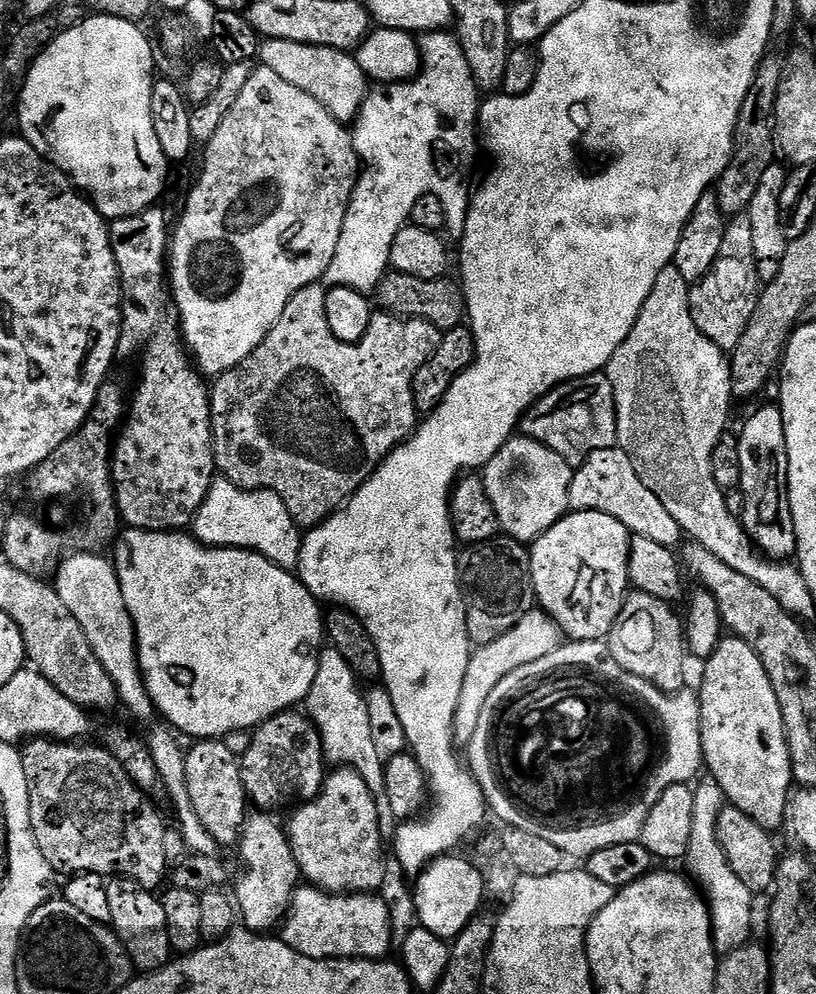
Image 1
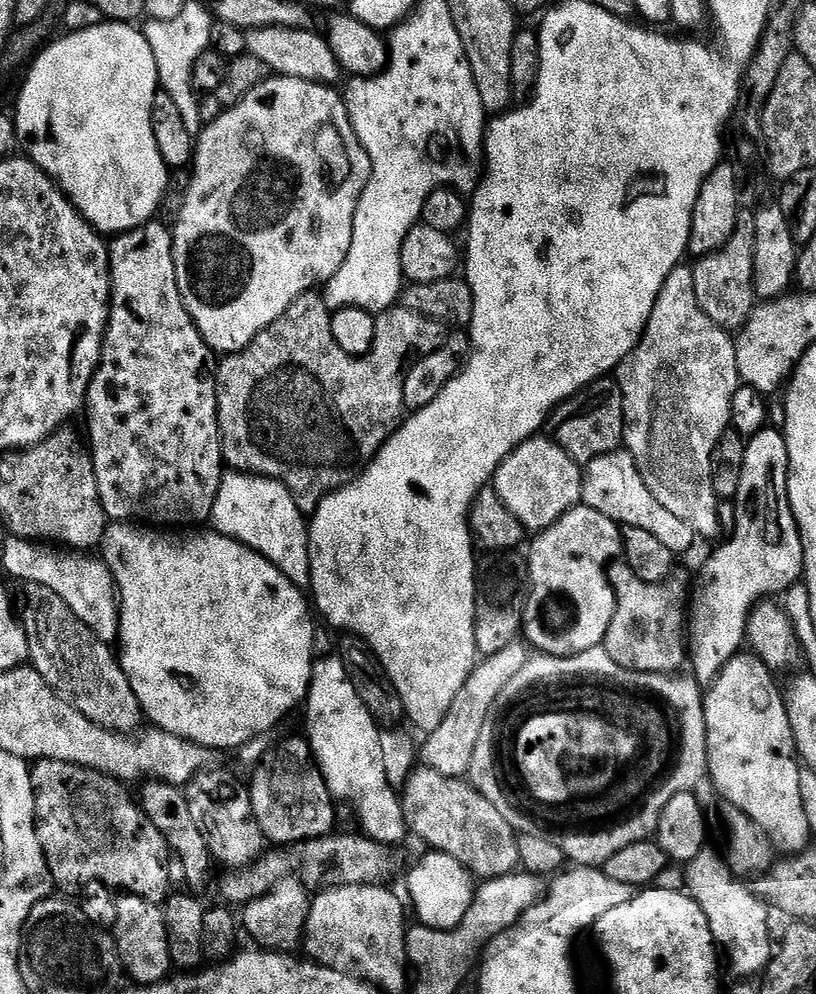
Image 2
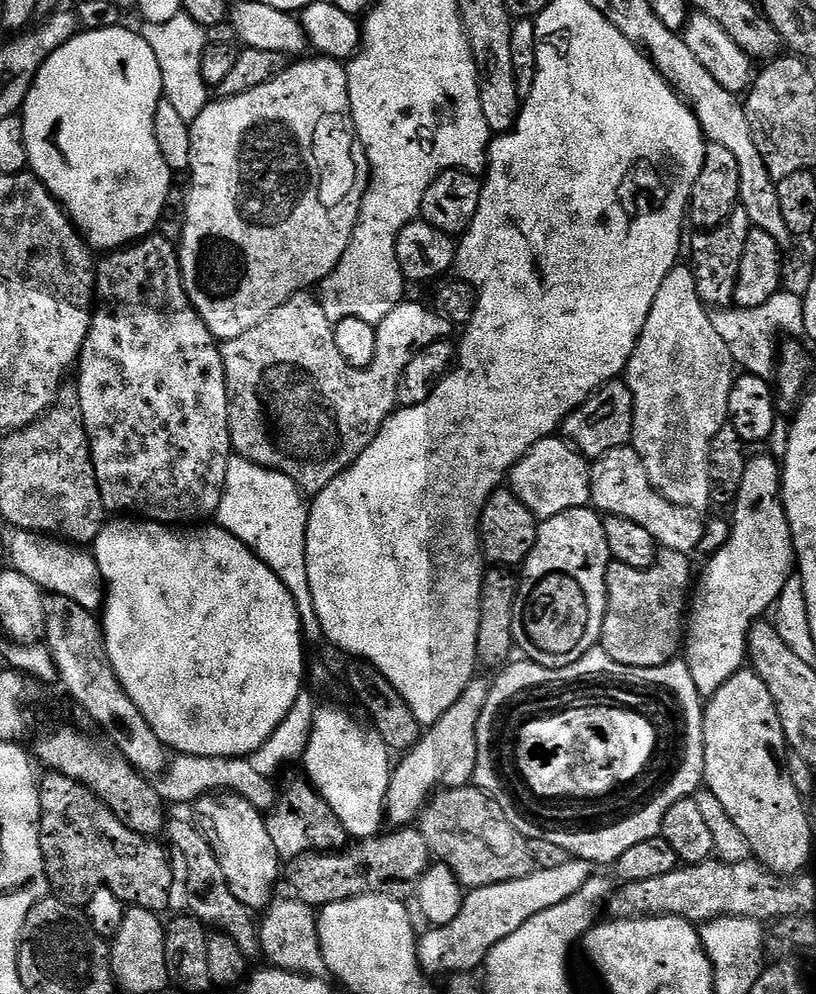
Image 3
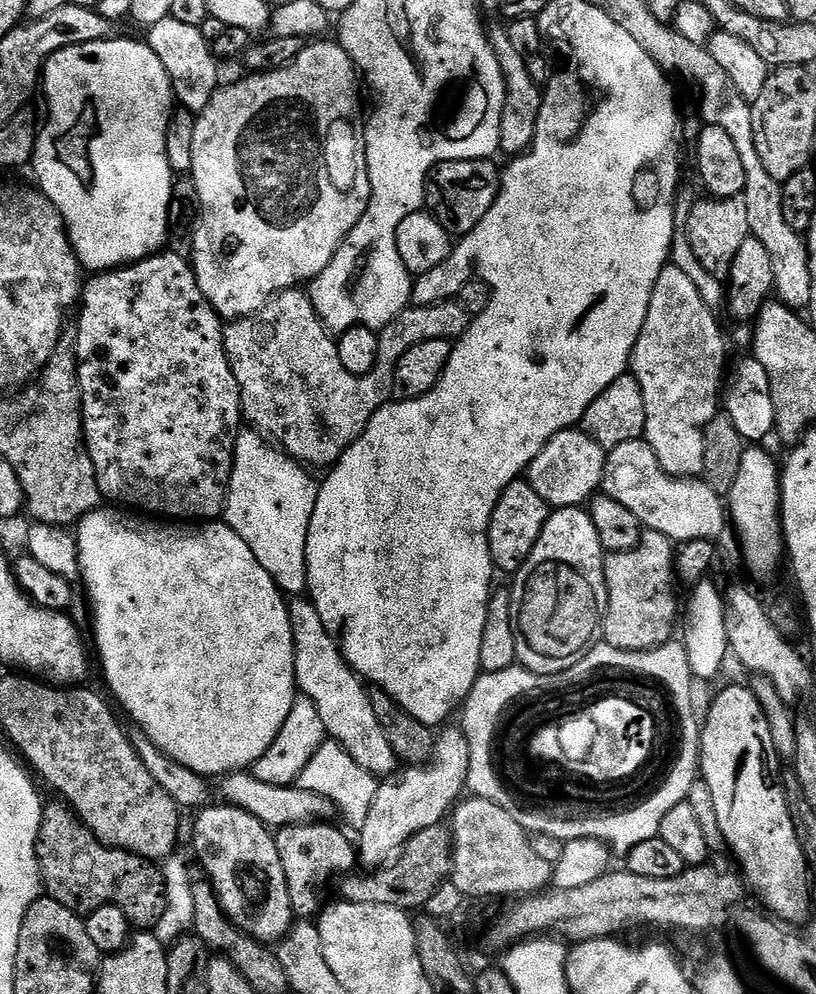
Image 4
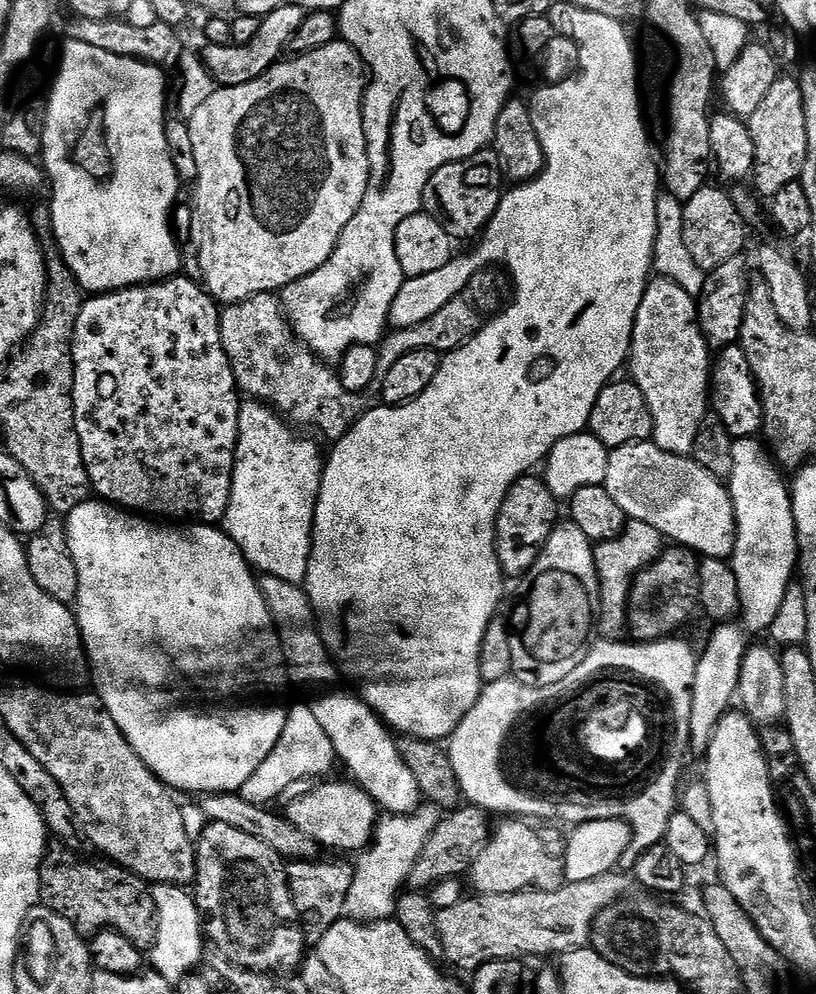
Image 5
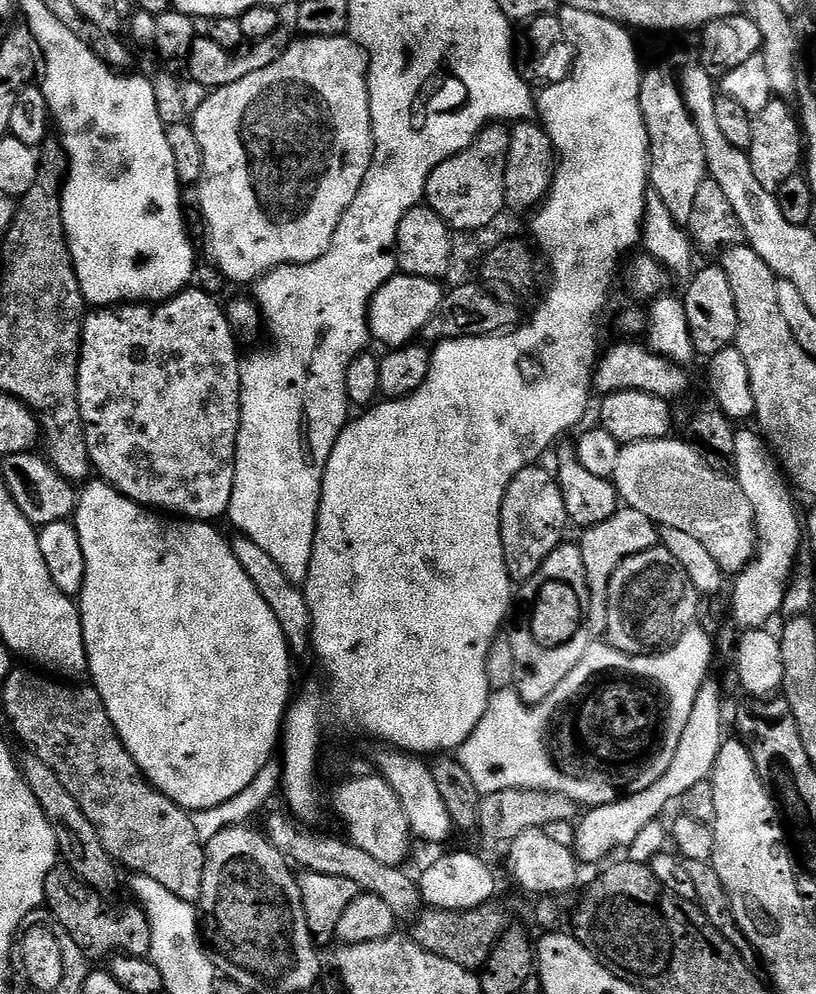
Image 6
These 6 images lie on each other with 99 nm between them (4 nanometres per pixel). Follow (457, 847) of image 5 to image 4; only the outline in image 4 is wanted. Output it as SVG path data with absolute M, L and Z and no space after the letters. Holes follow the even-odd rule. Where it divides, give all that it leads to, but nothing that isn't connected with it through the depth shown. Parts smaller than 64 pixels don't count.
M443 823L430 826L404 845L391 864L369 871L368 876L349 874L339 881L341 901L349 904L381 904L405 910L423 909L452 874L452 833Z

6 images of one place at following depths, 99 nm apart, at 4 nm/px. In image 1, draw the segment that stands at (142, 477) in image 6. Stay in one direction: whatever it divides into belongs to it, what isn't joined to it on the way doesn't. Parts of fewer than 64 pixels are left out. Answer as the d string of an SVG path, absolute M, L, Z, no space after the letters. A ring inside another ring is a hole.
M153 206L133 216L123 216L120 220L111 221L110 231L114 258L120 271L120 290L122 293L119 355L121 357L136 356L140 351L144 351L144 357L140 360L140 385L137 386L136 392L134 388L131 393L126 423L119 433L112 454L112 484L116 487L116 504L120 507L120 519L127 527L148 528L151 532L184 530L196 519L196 511L206 502L208 492L212 488L212 481L217 479L218 469L216 467L216 455L212 449L212 398L210 388L184 343L182 321L170 295L170 276L166 271L166 257L170 252L170 220L168 224L167 214L160 209L160 206Z

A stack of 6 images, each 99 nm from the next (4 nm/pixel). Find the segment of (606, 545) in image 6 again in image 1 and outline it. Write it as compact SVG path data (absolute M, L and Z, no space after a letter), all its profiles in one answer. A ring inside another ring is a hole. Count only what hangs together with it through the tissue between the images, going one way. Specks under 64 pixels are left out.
M633 591L625 599L622 610L618 614L616 624L606 637L610 654L614 654L618 666L630 674L638 674L638 678L646 678L658 690L666 693L681 691L684 684L684 656L686 657L686 628L682 623L682 616L675 612L673 605L666 600L659 600L645 592Z

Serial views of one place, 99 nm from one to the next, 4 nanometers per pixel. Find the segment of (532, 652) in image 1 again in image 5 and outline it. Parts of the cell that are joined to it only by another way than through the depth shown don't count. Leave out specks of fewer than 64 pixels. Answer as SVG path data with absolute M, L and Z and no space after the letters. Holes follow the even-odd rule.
M428 802L404 815L388 814L377 823L376 834L371 844L359 853L354 867L354 883L346 898L345 913L353 920L371 922L390 920L396 914L396 901L411 877L414 866L422 854L422 846L434 834L442 819L441 809ZM384 817L385 820L384 820ZM401 887L401 888L400 888Z

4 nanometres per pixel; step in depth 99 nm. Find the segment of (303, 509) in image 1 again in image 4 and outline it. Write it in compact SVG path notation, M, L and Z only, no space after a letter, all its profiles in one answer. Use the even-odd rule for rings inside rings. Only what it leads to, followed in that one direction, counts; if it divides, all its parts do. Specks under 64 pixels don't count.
M295 287L273 296L254 314L231 321L224 329L224 349L234 370L234 378L238 382L243 419L247 423L249 420L252 423L249 425L255 431L265 438L271 438L298 463L312 470L328 470L340 461L342 454L364 433L376 411L389 403L394 370L402 354L406 354L410 346L418 346L418 342L459 341L469 323L467 310L455 299L444 300L440 304L409 306L386 327L379 329L378 362L374 370L370 370L370 374L365 376L355 376L350 374L350 370L346 370L346 366L342 366L336 340L324 327L320 315L312 308L312 299L299 287Z

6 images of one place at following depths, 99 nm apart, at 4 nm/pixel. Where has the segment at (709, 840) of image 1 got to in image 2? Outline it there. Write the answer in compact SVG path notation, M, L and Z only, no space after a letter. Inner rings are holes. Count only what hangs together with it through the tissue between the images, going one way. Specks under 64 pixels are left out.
M705 846L702 854L694 858L683 869L684 884L689 896L706 914L710 934L717 945L728 955L728 964L736 978L756 978L767 969L774 955L774 936L768 933L768 915L770 909L764 901L746 885L743 879L737 878L728 861L712 849Z

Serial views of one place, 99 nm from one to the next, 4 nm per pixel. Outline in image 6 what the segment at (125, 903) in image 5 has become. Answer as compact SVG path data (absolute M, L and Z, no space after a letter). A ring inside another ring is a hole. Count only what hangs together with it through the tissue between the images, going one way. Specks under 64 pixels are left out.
M57 866L50 870L50 874L46 874L44 904L47 911L51 912L53 920L57 920L68 931L70 938L78 942L78 950L82 950L89 961L103 961L113 954L151 957L152 931L143 908L131 906L119 916L104 905L104 900L101 893L82 883L69 868Z

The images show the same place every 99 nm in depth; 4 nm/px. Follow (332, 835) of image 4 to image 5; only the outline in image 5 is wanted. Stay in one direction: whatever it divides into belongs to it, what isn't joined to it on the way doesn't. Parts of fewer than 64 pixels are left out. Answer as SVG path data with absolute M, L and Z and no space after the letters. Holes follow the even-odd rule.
M313 858L310 860L293 860L287 865L288 885L294 898L294 910L298 910L300 919L300 929L304 931L304 939L309 945L319 945L322 934L330 930L330 926L337 924L339 920L345 919L346 898L350 894L350 885L354 883L355 867L351 863L347 864L347 859L336 858L340 860L320 860Z

